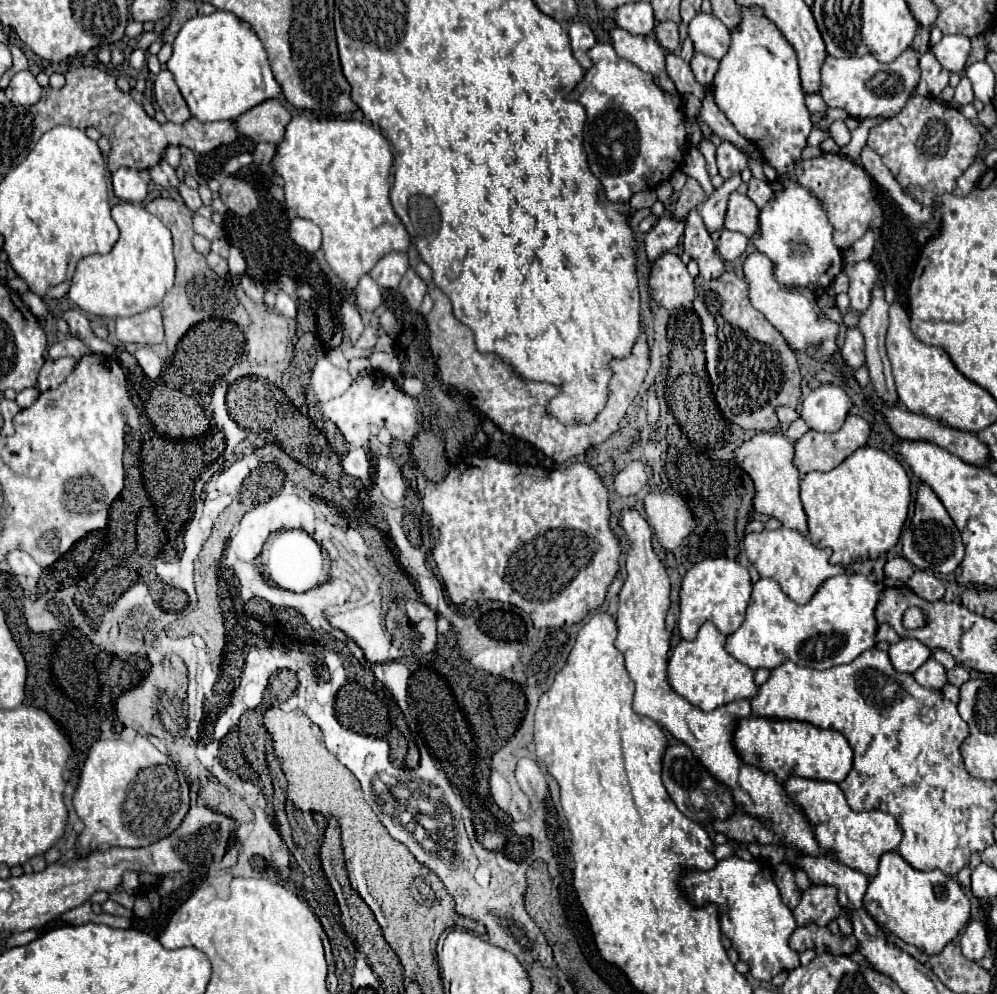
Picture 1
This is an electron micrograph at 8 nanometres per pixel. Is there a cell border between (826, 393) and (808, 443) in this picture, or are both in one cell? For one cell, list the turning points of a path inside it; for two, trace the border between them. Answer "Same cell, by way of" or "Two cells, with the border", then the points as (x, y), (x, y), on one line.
Two cells, with the border (810, 429), (824, 433), (837, 432), (837, 430), (841, 429), (841, 426), (845, 423), (846, 417), (848, 415)

